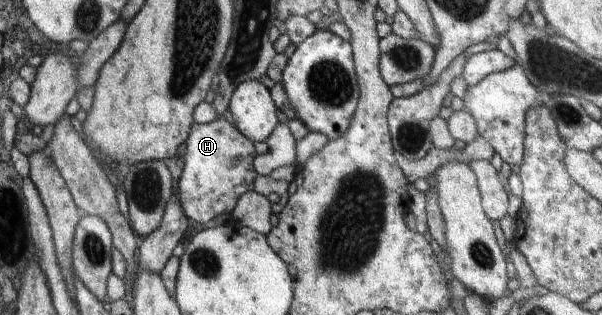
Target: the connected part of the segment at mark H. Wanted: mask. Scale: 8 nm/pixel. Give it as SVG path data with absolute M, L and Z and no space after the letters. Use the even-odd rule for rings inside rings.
M228 116L217 118L211 123L194 123L185 143L186 152L182 157L183 172L179 176L177 191L185 218L204 224L223 213L232 213L237 200L245 192L254 191L253 181L257 176L253 170L253 160L257 156L254 143L237 130Z

